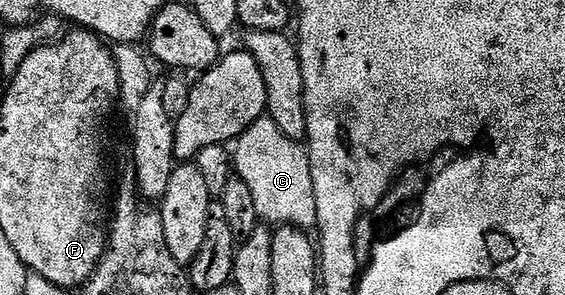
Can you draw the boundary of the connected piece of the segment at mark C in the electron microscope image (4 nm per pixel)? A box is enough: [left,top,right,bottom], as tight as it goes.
[232,118,318,230]

